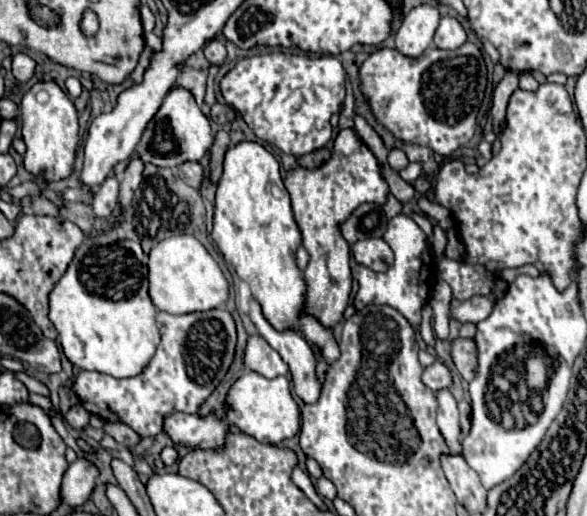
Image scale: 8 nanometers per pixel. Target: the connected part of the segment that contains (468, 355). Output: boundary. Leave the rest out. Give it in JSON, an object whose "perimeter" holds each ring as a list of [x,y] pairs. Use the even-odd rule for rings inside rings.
{"perimeter":[[[456,338],[452,342],[452,358],[456,364],[456,370],[460,372],[460,376],[470,382],[476,374],[476,366],[478,366],[478,358],[476,358],[476,344],[474,340],[462,340]]]}

